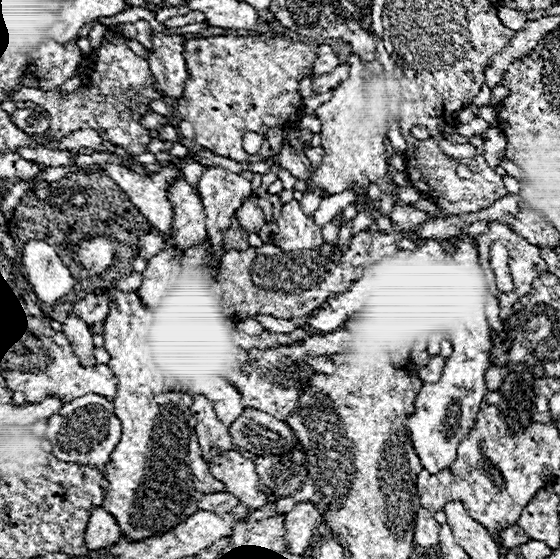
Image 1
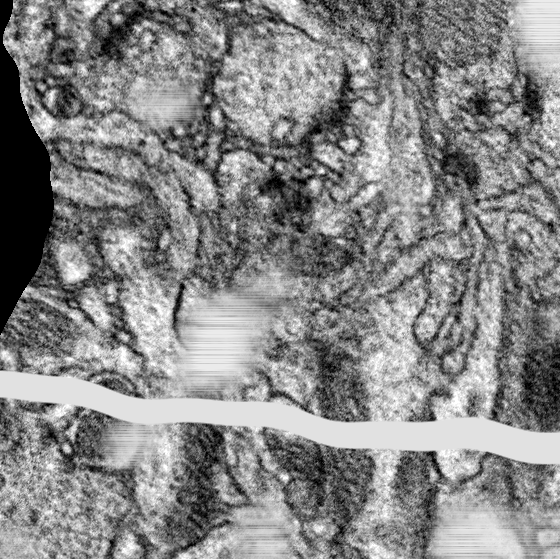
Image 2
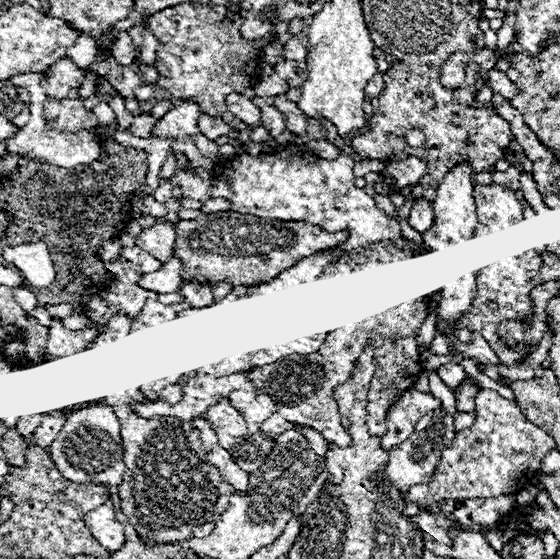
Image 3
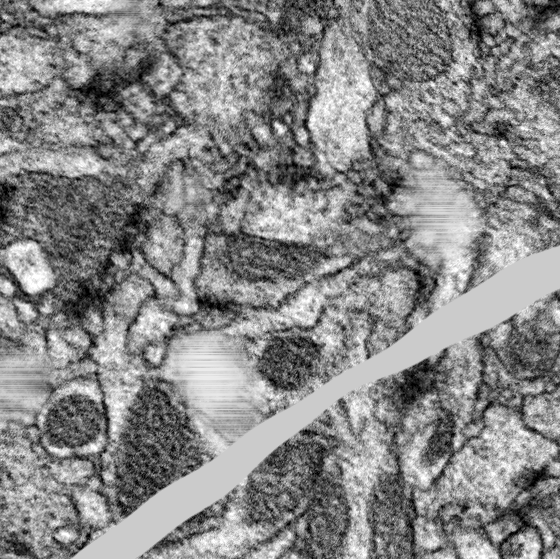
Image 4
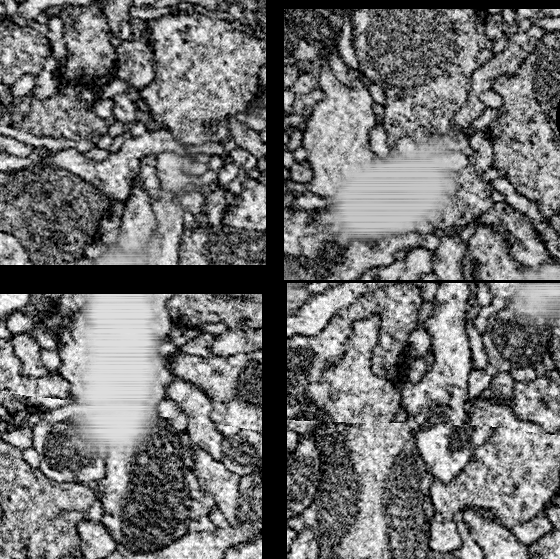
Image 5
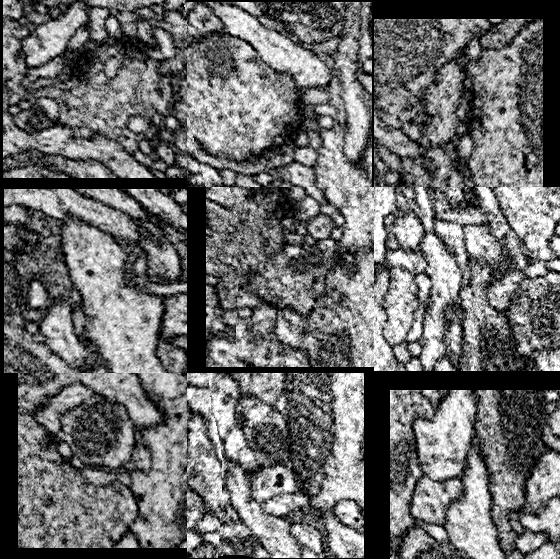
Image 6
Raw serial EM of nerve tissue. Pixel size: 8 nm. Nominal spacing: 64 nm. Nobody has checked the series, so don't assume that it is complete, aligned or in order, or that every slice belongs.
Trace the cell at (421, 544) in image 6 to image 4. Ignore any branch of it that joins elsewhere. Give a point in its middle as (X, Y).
(427, 536)

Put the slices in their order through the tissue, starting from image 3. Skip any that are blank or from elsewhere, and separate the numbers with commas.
3, 4, 5, 1, 2, 6

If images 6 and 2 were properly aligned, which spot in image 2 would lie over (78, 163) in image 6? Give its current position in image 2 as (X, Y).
(106, 156)

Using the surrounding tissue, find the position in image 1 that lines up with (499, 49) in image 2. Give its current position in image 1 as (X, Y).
(462, 57)

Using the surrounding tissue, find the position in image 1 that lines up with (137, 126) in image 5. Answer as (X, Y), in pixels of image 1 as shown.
(179, 142)

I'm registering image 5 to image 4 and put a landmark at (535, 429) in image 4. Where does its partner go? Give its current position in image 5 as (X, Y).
(529, 421)

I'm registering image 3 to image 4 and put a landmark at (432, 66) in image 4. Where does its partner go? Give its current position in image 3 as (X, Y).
(432, 37)

